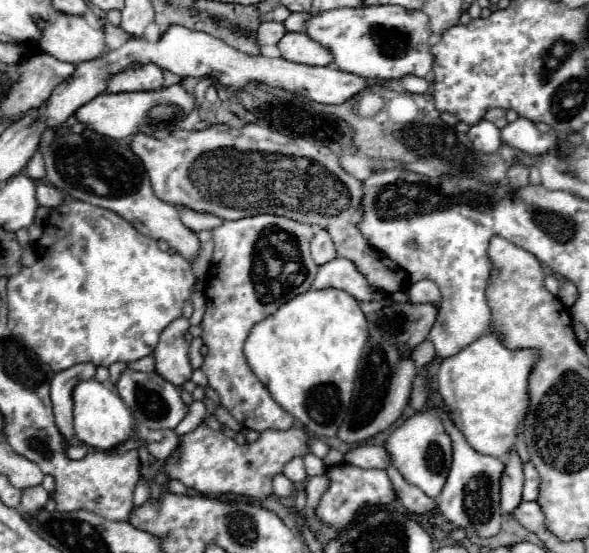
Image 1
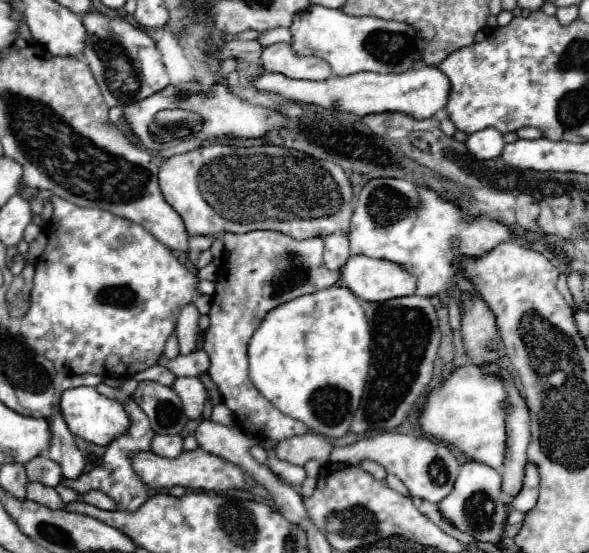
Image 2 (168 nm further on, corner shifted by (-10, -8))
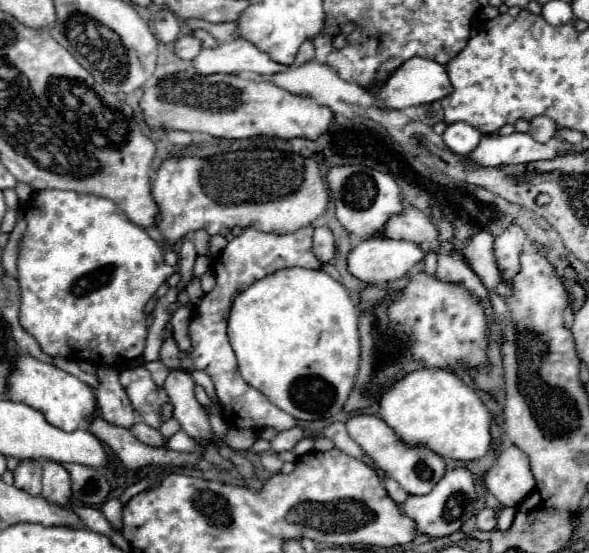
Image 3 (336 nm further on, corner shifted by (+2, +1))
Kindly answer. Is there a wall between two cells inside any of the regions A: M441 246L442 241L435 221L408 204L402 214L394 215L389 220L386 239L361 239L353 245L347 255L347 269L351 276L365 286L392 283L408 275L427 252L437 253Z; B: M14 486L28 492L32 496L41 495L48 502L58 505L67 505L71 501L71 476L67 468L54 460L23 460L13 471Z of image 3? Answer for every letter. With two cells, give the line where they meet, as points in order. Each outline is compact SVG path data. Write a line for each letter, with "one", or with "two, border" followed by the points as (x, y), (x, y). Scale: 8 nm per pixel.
A: two, border (387, 237), (412, 241), (425, 253)
B: two, border (41, 460), (41, 477), (41, 494)

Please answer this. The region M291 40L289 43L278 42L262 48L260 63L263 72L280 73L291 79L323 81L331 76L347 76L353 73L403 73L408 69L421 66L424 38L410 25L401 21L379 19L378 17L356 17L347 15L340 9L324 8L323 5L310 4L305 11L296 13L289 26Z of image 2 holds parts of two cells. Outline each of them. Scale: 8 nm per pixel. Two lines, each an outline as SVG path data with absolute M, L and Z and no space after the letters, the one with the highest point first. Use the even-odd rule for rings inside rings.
M310 4L305 11L296 13L289 26L289 45L298 56L314 56L330 64L333 76L347 76L353 73L403 73L421 66L424 38L410 25L401 21L379 19L378 17L356 17L340 9L324 8Z
M278 42L262 48L263 72L280 73L291 79L323 81L333 76L330 64L314 56L298 56L289 43Z

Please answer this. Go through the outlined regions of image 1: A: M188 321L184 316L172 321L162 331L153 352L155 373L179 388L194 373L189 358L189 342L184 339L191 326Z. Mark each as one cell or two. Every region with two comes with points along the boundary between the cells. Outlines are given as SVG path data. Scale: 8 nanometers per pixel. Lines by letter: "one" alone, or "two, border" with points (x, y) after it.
A: one

